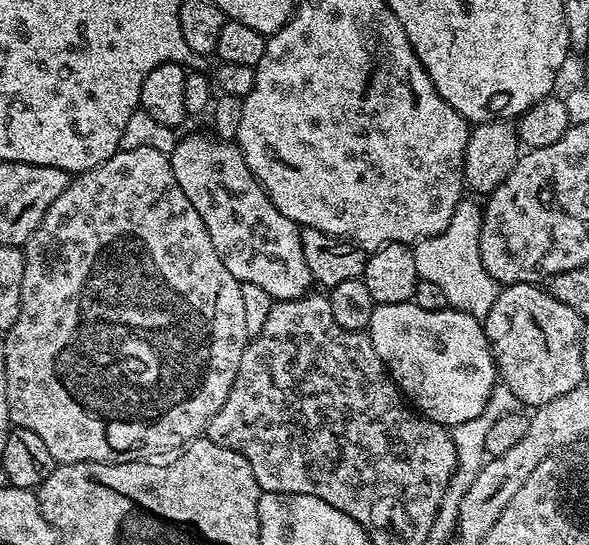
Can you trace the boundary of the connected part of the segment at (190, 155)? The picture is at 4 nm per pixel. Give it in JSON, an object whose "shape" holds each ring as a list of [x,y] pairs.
{"shape":[[[208,135],[180,138],[169,158],[177,185],[181,185],[185,197],[189,197],[193,209],[201,213],[201,221],[205,221],[205,229],[209,233],[209,241],[213,241],[213,249],[217,249],[217,257],[225,261],[225,269],[229,269],[229,273],[233,273],[239,283],[258,285],[265,289],[265,293],[269,293],[273,301],[299,299],[308,294],[312,290],[313,280],[309,265],[305,265],[305,253],[301,253],[299,224],[282,215],[277,205],[273,205],[266,189],[255,180],[255,174],[245,165],[245,157],[234,142]]]}

